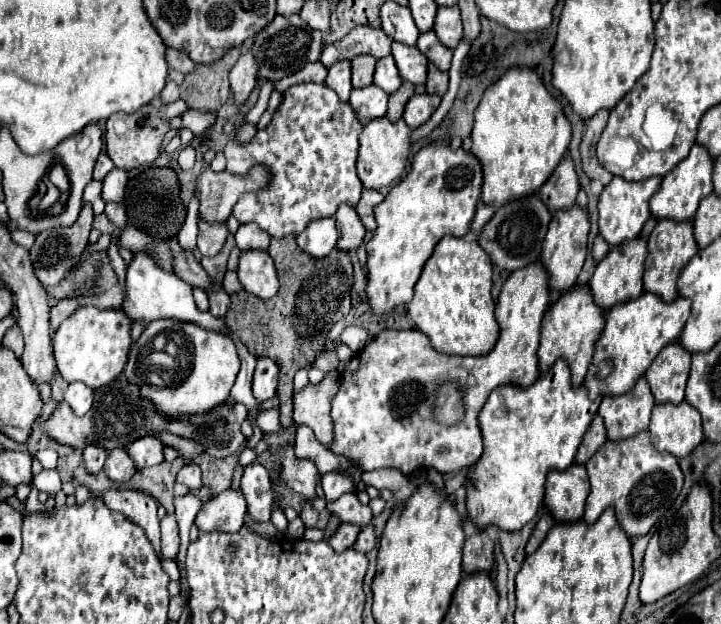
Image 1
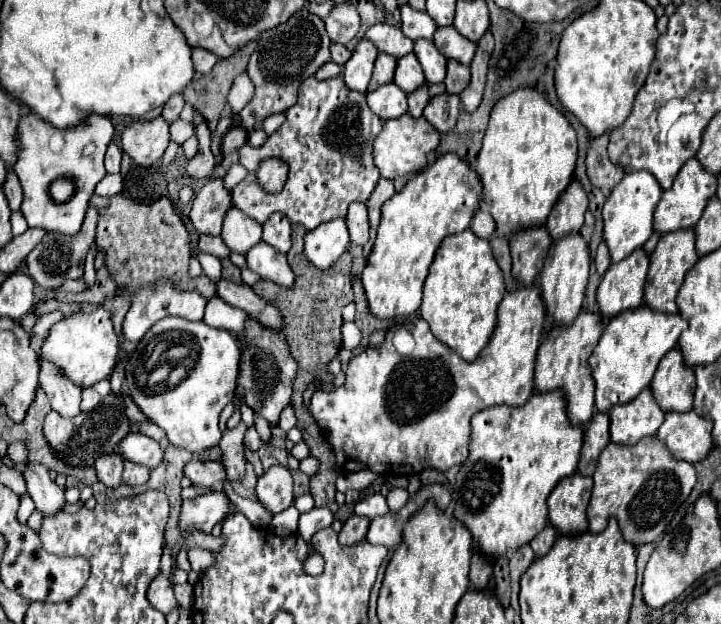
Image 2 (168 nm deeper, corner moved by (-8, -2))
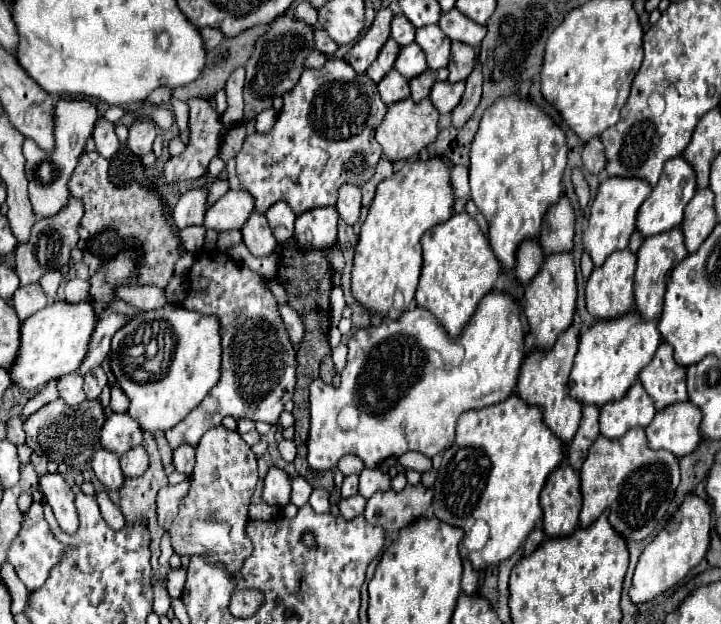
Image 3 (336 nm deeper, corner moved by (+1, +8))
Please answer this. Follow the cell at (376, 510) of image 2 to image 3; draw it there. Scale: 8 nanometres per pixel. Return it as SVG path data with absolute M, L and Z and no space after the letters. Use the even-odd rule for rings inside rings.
M364 468L360 474L360 494L368 500L374 492L378 490L388 490L390 488L390 476L382 470L368 470Z

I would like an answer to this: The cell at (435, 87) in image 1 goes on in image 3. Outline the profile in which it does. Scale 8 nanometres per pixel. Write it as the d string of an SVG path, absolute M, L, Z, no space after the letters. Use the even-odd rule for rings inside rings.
M454 42L454 44L452 44L452 60L450 60L450 64L448 64L448 70L450 70L448 80L450 80L450 82L466 80L466 78L470 76L470 72L474 70L476 56L478 56L478 48L468 46L468 44Z

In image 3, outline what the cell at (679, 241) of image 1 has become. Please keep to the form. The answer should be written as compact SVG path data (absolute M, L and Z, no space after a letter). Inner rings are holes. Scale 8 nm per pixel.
M680 228L650 236L644 240L642 248L638 250L638 284L634 284L634 306L644 316L644 320L656 320L662 314L662 302L664 302L664 292L666 292L666 278L668 272L680 264L680 260L686 256L684 248L684 234Z

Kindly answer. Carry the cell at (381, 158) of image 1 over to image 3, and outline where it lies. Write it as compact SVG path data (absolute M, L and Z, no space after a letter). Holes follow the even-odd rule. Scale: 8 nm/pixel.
M406 98L406 100L392 104L386 112L384 124L380 124L380 130L376 130L376 140L382 146L384 156L388 156L388 160L392 160L392 162L408 160L412 156L416 156L422 148L426 148L428 144L432 144L436 140L438 116L440 114L430 98L424 98L422 102L412 102L410 98Z

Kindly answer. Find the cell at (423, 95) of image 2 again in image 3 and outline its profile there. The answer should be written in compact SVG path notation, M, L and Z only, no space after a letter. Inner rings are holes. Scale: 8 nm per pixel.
M426 70L424 74L412 78L412 80L410 80L410 90L412 90L410 98L412 98L414 102L424 100L424 98L430 94L434 82L436 82L436 72L434 72L434 70Z

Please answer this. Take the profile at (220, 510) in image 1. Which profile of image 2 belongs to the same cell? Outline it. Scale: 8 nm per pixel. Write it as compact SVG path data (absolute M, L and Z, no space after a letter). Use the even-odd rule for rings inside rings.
M209 492L195 500L185 500L181 506L181 530L199 530L209 534L215 524L229 516L229 498L223 492Z

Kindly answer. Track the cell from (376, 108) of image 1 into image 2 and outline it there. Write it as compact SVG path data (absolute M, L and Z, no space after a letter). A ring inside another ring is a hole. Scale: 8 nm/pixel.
M385 84L375 92L367 92L367 106L381 120L399 118L407 112L407 94L395 84Z

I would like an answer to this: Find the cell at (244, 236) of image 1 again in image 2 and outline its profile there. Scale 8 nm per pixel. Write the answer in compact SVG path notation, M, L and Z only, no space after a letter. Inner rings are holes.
M273 214L263 224L263 238L265 244L273 246L277 252L287 254L291 248L291 224L283 214Z

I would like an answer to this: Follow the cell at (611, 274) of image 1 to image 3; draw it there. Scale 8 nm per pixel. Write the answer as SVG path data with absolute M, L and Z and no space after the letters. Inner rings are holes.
M628 248L620 252L612 252L608 260L594 268L586 282L586 308L598 320L610 320L616 316L624 316L634 310L634 270L636 270L636 254Z

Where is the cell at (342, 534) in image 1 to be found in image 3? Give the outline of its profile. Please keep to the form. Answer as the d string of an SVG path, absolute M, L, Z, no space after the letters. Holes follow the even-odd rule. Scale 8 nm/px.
M354 494L354 496L350 496L350 498L340 500L338 506L340 506L340 514L350 520L350 518L354 518L354 516L358 516L358 514L364 512L366 500L364 500L360 494Z

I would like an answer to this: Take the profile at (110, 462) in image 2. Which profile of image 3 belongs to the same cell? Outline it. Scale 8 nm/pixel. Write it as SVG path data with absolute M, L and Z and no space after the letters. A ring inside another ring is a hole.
M98 448L92 456L92 470L98 476L98 480L108 488L108 490L118 490L124 484L124 472L120 468L118 456L114 456L112 452Z

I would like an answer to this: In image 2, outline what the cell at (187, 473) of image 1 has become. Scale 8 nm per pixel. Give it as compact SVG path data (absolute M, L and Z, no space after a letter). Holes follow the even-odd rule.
M191 460L185 466L185 476L193 482L195 488L217 490L225 482L225 468L221 462L211 460Z

